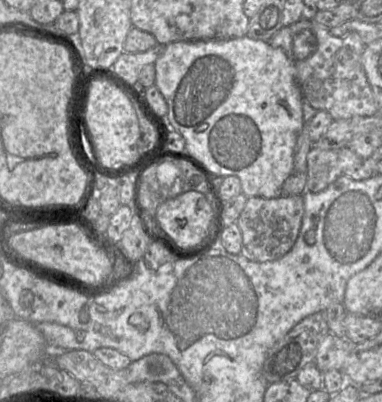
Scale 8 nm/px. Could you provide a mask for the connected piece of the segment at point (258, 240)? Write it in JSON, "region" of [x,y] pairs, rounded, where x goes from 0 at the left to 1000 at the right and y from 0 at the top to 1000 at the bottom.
{"region":[[[791,485],[649,493],[620,557],[634,580],[631,634],[657,649],[717,649],[751,632],[775,602],[796,537]]]}

